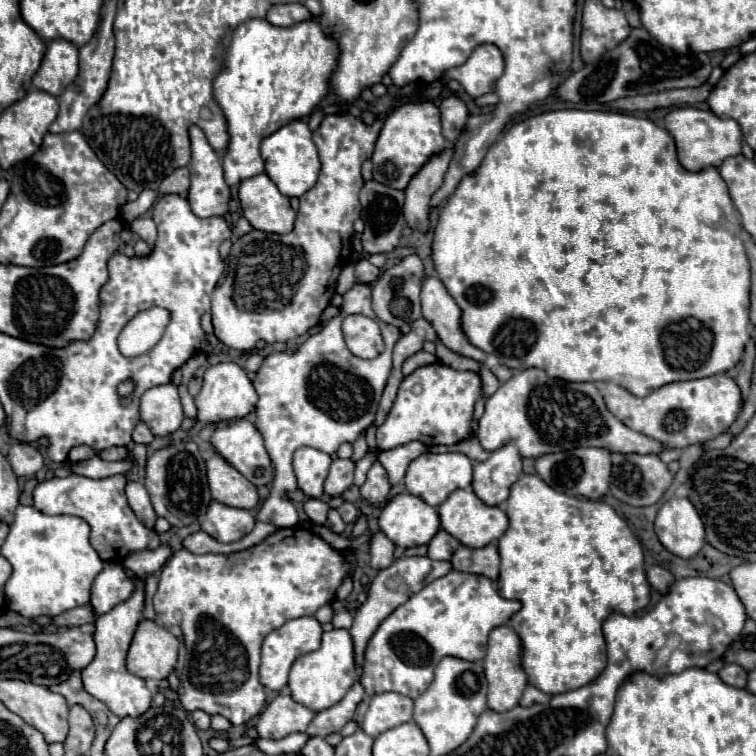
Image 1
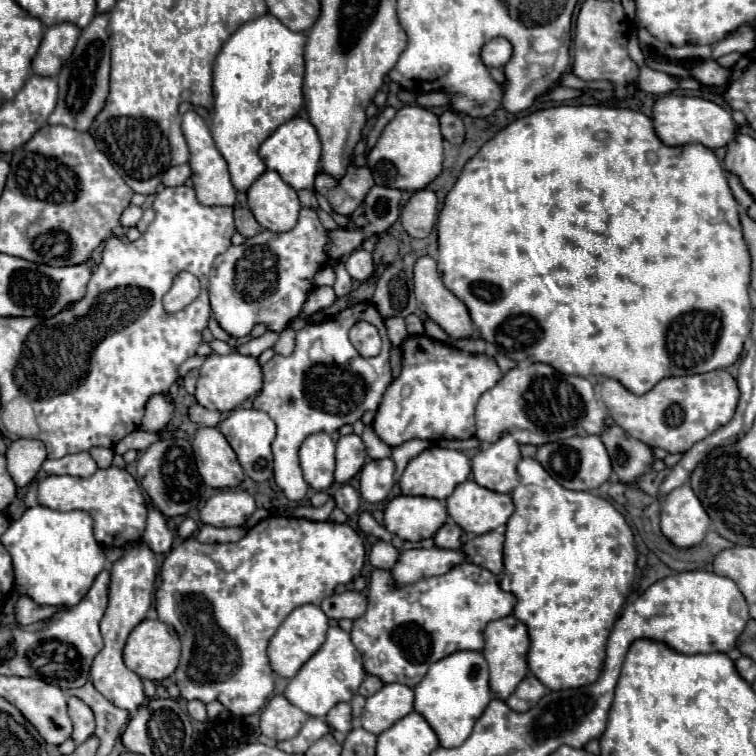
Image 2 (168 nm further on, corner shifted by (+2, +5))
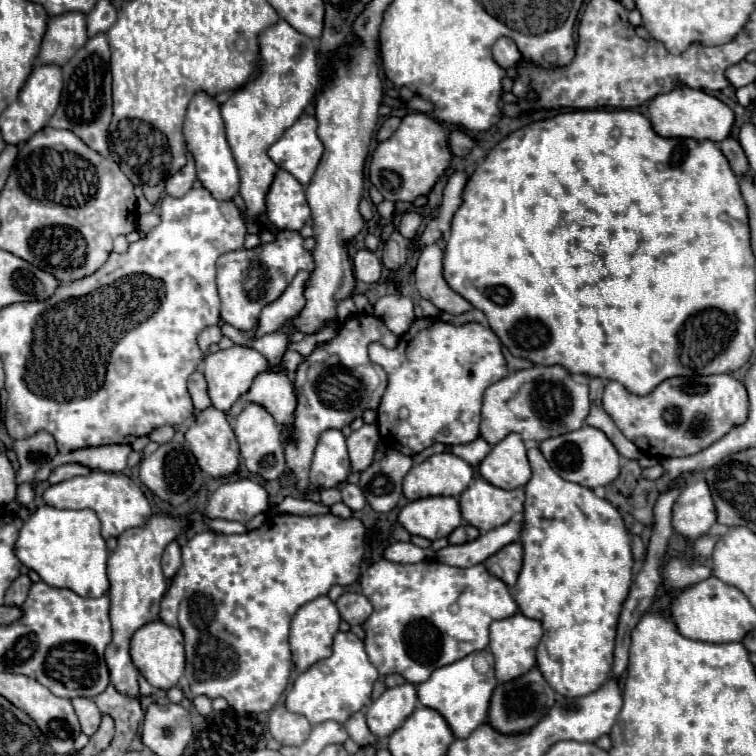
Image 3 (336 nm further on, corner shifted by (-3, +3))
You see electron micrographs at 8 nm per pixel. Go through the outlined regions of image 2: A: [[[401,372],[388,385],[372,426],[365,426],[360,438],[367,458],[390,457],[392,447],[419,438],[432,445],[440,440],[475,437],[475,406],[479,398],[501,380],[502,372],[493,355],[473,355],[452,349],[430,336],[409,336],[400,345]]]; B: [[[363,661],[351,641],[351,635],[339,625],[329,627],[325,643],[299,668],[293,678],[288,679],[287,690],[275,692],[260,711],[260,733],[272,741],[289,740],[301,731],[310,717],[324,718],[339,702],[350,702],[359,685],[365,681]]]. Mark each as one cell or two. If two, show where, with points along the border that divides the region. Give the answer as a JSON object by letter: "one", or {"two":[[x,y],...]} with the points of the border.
{"A":{"two":[[372,426],[372,430],[391,447]]},"B":{"two":[[282,691],[294,705],[299,707],[309,717]]}}

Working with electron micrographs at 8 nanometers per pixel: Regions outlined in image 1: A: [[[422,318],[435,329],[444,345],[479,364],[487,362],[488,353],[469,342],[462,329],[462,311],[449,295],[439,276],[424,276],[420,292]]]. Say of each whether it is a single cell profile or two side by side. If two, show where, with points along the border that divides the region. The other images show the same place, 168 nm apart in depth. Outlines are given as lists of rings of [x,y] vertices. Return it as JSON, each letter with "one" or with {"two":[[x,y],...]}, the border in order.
{"A":"one"}

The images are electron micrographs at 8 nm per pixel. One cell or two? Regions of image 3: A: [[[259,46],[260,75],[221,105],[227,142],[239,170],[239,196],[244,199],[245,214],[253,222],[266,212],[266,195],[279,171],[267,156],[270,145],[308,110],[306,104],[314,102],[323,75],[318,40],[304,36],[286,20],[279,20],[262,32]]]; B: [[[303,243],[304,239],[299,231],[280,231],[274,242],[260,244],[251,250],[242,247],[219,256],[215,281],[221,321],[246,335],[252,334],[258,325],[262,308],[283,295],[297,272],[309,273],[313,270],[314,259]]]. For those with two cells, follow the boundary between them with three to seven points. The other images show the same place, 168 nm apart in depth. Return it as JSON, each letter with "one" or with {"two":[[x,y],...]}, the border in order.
{"A":"one","B":"one"}

